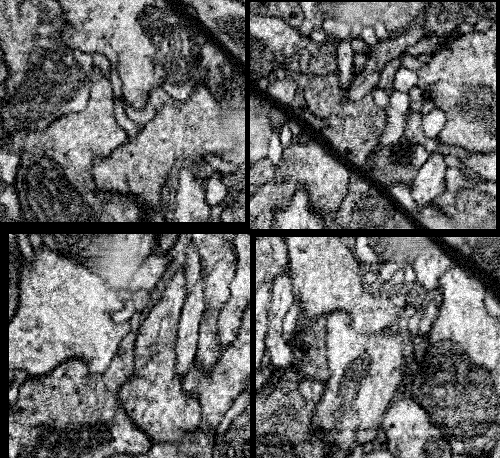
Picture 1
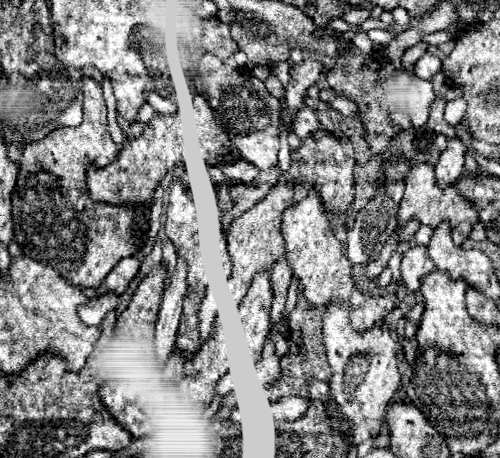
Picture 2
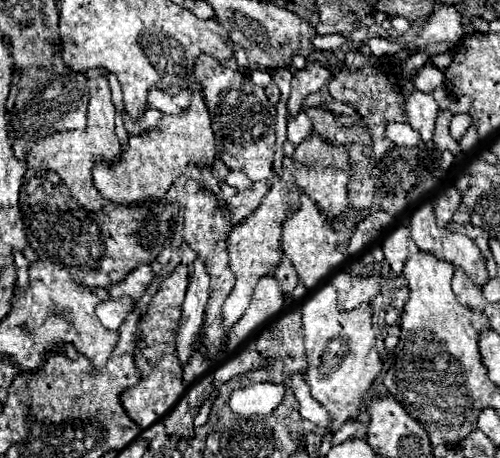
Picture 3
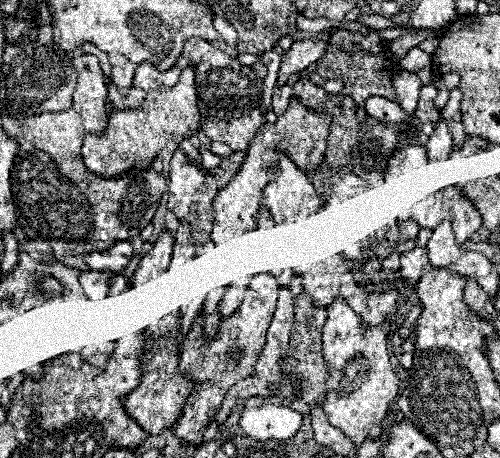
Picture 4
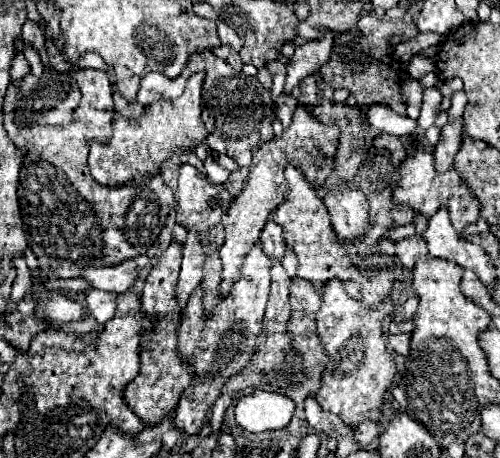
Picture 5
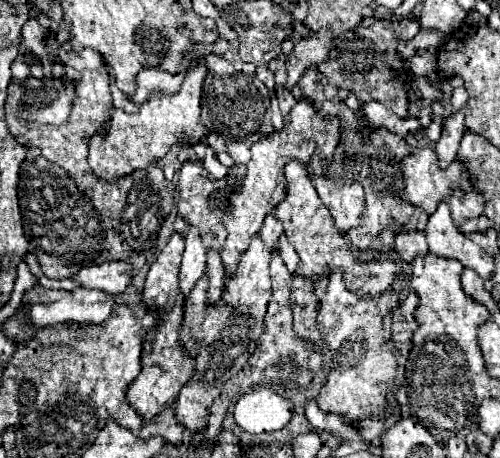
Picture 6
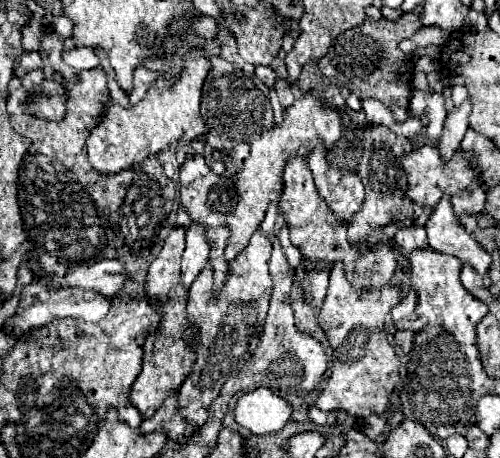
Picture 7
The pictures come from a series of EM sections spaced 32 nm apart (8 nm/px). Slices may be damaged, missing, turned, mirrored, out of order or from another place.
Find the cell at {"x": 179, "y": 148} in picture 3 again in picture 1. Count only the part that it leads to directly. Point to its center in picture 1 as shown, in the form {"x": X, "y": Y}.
{"x": 192, "y": 130}

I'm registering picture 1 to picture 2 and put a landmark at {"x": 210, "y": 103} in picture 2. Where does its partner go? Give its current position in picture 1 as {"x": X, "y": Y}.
{"x": 208, "y": 85}

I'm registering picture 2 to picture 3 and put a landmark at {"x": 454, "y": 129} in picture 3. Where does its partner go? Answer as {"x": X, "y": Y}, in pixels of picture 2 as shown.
{"x": 450, "y": 112}

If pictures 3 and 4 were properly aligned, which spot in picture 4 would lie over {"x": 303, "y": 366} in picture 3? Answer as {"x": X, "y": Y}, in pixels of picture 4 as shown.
{"x": 322, "y": 394}

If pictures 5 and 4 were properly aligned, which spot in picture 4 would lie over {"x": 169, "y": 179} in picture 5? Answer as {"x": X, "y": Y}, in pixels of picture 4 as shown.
{"x": 162, "y": 164}

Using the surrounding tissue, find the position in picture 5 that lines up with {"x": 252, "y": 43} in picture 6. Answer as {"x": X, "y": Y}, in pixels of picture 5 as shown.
{"x": 252, "y": 43}

